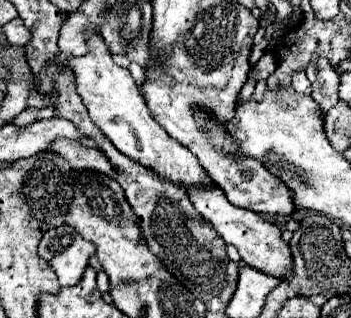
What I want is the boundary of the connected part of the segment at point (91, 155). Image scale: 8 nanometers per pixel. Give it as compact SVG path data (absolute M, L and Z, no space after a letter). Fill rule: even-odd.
M61 139L61 141L57 141L53 145L53 151L61 153L71 163L73 169L79 169L79 171L85 171L85 169L87 171L97 171L97 173L103 173L103 175L115 179L115 169L111 165L111 161L99 149L83 147L81 143Z

